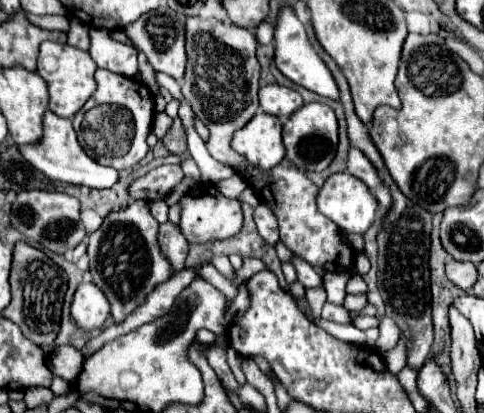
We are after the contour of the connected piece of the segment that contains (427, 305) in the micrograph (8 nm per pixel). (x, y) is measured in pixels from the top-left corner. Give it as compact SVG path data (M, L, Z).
M307 24L307 32L309 32L309 40L313 42L313 48L317 50L317 54L323 58L323 62L327 64L327 68L331 70L339 92L341 92L341 104L345 108L345 116L347 116L347 136L349 142L353 146L357 146L375 166L375 170L379 172L383 184L391 190L391 208L385 216L385 220L379 226L379 234L377 234L377 246L379 246L379 272L377 272L377 288L381 288L381 298L385 300L385 316L393 318L397 322L397 326L407 334L407 364L411 368L421 368L423 362L427 360L429 352L431 352L431 344L433 344L433 318L431 318L431 278L429 278L429 246L431 246L431 214L427 210L423 210L421 206L415 206L415 202L411 202L409 198L403 196L403 192L397 188L397 184L393 182L391 174L387 172L387 166L379 154L379 150L375 148L369 128L357 118L355 110L353 110L353 100L351 100L351 90L347 84L347 78L341 74L339 66L335 64L335 60L331 56L327 56L321 48L321 44L315 38L313 26Z

